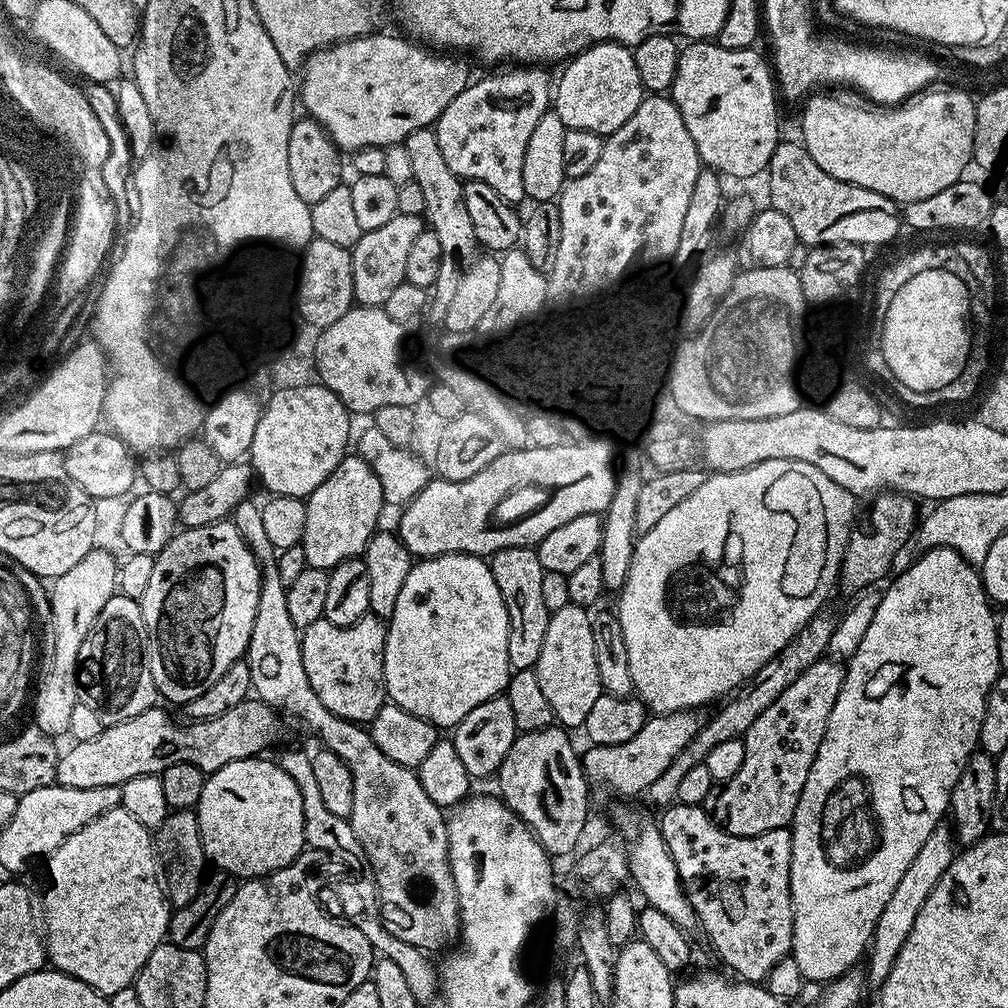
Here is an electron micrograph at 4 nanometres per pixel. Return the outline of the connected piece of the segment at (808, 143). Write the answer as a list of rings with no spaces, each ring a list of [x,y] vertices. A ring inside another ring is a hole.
[[[956,86],[940,87],[929,87],[895,106],[881,106],[855,90],[824,90],[809,95],[800,116],[804,149],[822,170],[826,170],[826,174],[874,190],[901,205],[918,198],[930,198],[930,194],[938,194],[938,190],[946,190],[946,186],[958,183],[965,175],[964,167],[973,163],[976,100],[960,88],[952,88]]]

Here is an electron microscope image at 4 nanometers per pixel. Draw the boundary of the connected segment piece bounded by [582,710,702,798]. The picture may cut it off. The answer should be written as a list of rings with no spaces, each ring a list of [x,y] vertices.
[[[696,710],[686,712],[662,712],[652,714],[645,719],[642,730],[634,734],[626,742],[618,742],[618,746],[592,746],[582,756],[584,774],[588,777],[588,783],[593,789],[600,792],[609,792],[612,796],[624,796],[620,798],[632,798],[647,793],[650,785],[657,778],[662,778],[666,766],[678,758],[678,754],[698,734],[702,723],[701,713]]]

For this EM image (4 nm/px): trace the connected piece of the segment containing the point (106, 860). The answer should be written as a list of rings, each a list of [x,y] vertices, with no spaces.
[[[118,807],[114,810],[106,810],[94,822],[86,822],[78,834],[70,834],[58,850],[49,856],[46,861],[48,867],[48,881],[44,884],[44,912],[42,908],[42,935],[46,941],[46,960],[55,971],[65,972],[68,976],[78,978],[78,982],[86,982],[95,992],[101,992],[104,996],[110,997],[118,994],[118,990],[126,990],[136,983],[136,975],[140,973],[140,968],[146,966],[146,958],[154,954],[154,950],[159,944],[165,943],[168,934],[168,923],[173,914],[166,895],[165,885],[162,883],[161,873],[158,871],[158,848],[154,843],[153,833],[148,827],[134,818],[134,814],[128,813],[124,808]]]

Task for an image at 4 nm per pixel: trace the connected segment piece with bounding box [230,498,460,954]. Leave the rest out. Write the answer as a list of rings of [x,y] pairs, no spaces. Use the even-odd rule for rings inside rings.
[[[249,498],[241,502],[230,517],[249,548],[256,553],[260,563],[260,589],[258,590],[258,610],[254,614],[254,630],[250,630],[250,642],[246,659],[250,666],[250,682],[255,699],[275,708],[281,713],[289,712],[296,720],[301,720],[329,752],[338,754],[346,766],[350,766],[350,774],[354,774],[354,810],[350,817],[354,834],[358,834],[358,842],[362,842],[362,850],[366,850],[366,858],[372,867],[376,885],[380,891],[380,918],[394,934],[394,938],[402,938],[402,942],[410,942],[410,946],[418,946],[429,954],[437,954],[443,948],[451,949],[460,940],[460,891],[456,889],[452,867],[448,861],[448,820],[445,809],[430,802],[426,790],[422,790],[422,782],[416,777],[413,769],[398,766],[398,762],[386,758],[378,746],[374,746],[374,738],[367,727],[351,720],[343,720],[338,714],[326,710],[314,694],[310,686],[310,678],[306,678],[306,670],[302,666],[302,650],[300,649],[301,629],[294,626],[286,607],[286,590],[279,578],[276,568],[278,550],[274,542],[266,535],[262,523],[262,510],[255,499]]]

